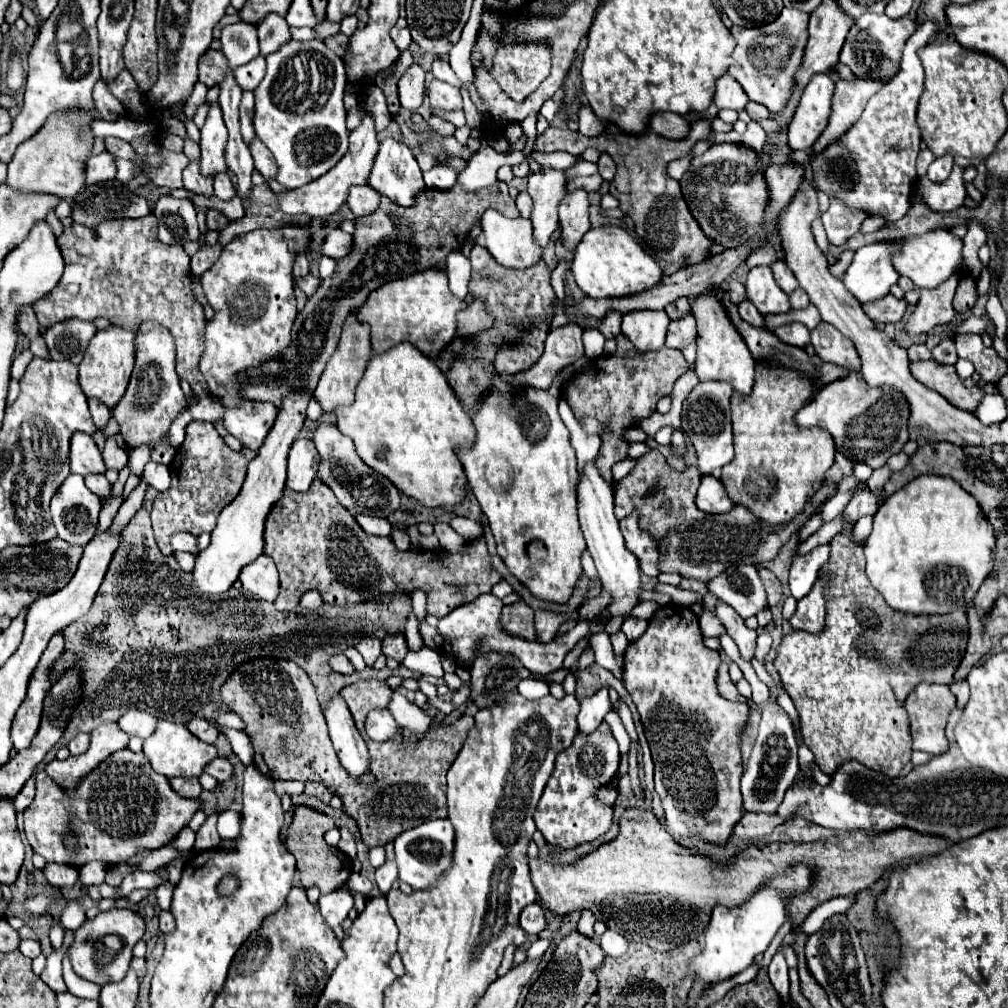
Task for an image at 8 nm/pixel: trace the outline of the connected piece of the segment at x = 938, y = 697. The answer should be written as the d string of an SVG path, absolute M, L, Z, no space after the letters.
M921 683L915 687L915 691L907 697L905 709L911 719L911 737L913 737L913 749L925 751L929 755L941 755L949 749L947 737L945 737L945 725L949 713L955 709L955 695L951 693L949 685L931 685Z

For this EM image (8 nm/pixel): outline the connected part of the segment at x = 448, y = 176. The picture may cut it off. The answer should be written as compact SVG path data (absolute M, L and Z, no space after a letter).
M437 165L425 173L425 185L429 189L451 189L457 181L457 175L459 171L455 171L451 165Z

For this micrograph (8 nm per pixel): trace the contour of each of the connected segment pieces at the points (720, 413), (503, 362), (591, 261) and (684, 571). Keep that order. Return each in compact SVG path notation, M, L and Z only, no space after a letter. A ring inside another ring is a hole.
M707 381L697 383L697 387L683 401L681 429L687 433L693 447L697 449L699 471L703 475L709 475L713 469L719 469L733 459L733 431L731 431L731 409L729 409L731 393L733 393L731 383Z
M473 245L469 293L477 299L483 299L487 313L493 315L495 321L515 323L515 325L527 323L527 327L531 327L527 339L523 339L519 347L509 347L509 351L499 351L499 355L495 355L495 369L499 375L515 375L519 371L529 369L543 355L543 341L549 333L549 323L551 323L551 319L547 319L547 311L551 311L551 303L555 303L555 291L551 287L551 275L545 263L541 261L525 271L513 271L501 267L485 247Z
M603 225L589 229L575 251L571 271L579 289L591 299L629 297L655 287L655 283L663 279L663 271L656 261L636 238L617 225Z
M651 449L637 461L635 469L619 481L619 491L615 495L615 517L625 517L633 509L639 509L641 527L651 531L659 541L659 569L663 573L679 573L683 577L695 577L701 581L709 581L711 577L723 573L727 567L737 567L743 563L759 567L767 561L773 561L779 549L789 541L789 537L799 527L803 527L809 517L817 513L819 505L823 505L837 491L839 483L825 479L821 483L821 489L807 503L807 511L803 511L803 515L797 515L795 519L791 519L791 523L785 525L771 525L763 523L763 519L755 519L755 515L751 515L751 511L747 511L747 507L743 505L735 505L733 511L723 515L709 515L699 511L695 505L699 479L701 473L695 467L677 473L667 465L665 457L657 449ZM653 485L661 485L663 489L653 497L645 497L647 489L651 489ZM661 507L667 509L667 521L659 519L657 515Z

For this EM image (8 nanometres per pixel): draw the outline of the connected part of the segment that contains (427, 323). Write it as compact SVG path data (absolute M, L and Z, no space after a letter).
M427 269L385 283L383 287L371 291L365 305L357 309L359 323L367 323L371 327L373 353L383 353L397 343L409 341L429 359L435 359L435 355L439 355L439 351L455 337L457 313L459 313L459 299L451 295L447 285L447 275L437 269Z

